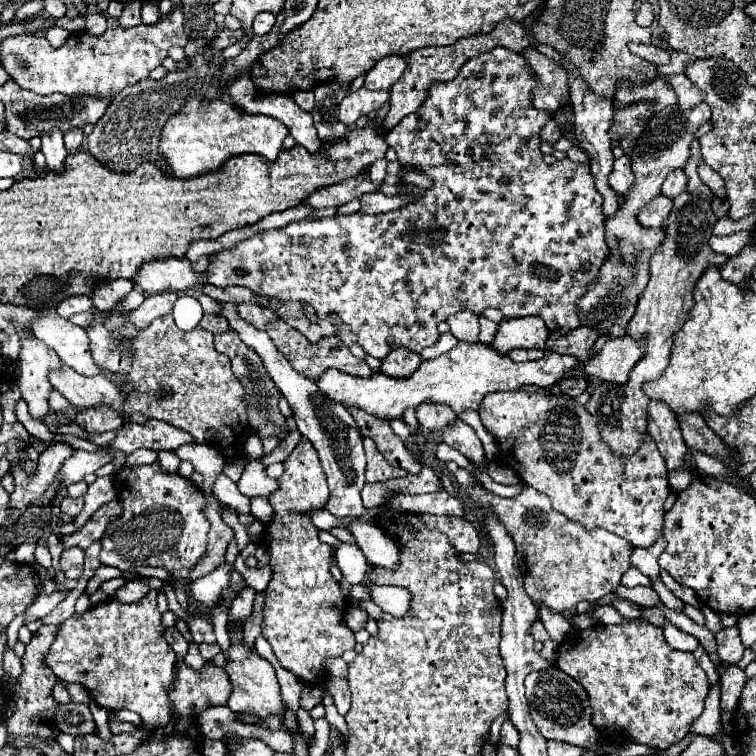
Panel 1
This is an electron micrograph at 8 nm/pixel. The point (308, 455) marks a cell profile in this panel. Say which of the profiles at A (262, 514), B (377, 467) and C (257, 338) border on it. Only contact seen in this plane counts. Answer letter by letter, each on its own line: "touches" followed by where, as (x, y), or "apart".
A: touches (273, 512)
B: apart
C: touches (322, 467)

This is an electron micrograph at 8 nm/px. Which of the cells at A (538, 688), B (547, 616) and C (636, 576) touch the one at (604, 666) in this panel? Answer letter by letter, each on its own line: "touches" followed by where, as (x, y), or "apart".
A: touches (587, 697)
B: touches (565, 637)
C: apart

